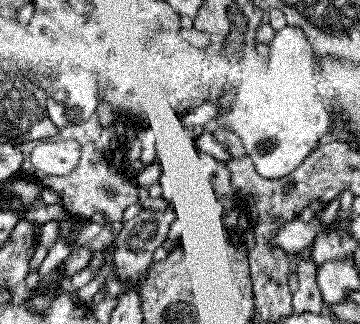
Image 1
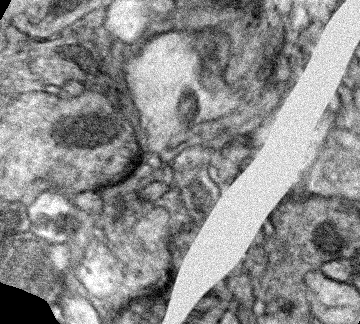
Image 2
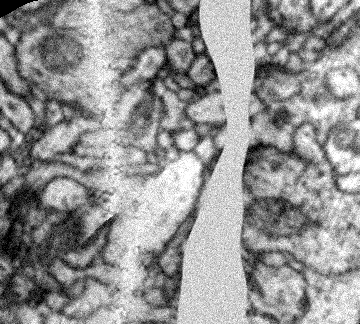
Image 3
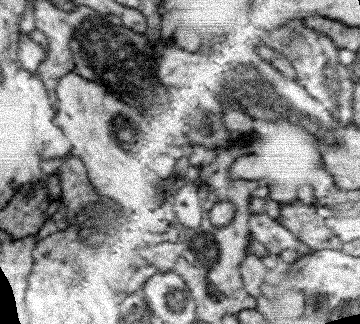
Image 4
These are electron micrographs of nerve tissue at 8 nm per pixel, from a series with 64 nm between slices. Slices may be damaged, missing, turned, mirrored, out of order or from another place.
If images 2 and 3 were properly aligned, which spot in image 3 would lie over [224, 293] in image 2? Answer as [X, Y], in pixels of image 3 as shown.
[199, 56]

